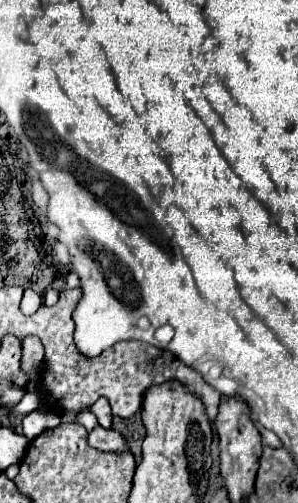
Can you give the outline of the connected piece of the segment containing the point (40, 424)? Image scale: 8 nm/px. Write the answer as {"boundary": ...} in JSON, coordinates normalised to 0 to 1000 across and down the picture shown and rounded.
{"boundary":[[[107,817],[81,829],[74,849],[81,849],[81,865],[107,877],[114,869],[128,869],[141,857],[161,853],[161,825],[148,825],[134,817]]]}

